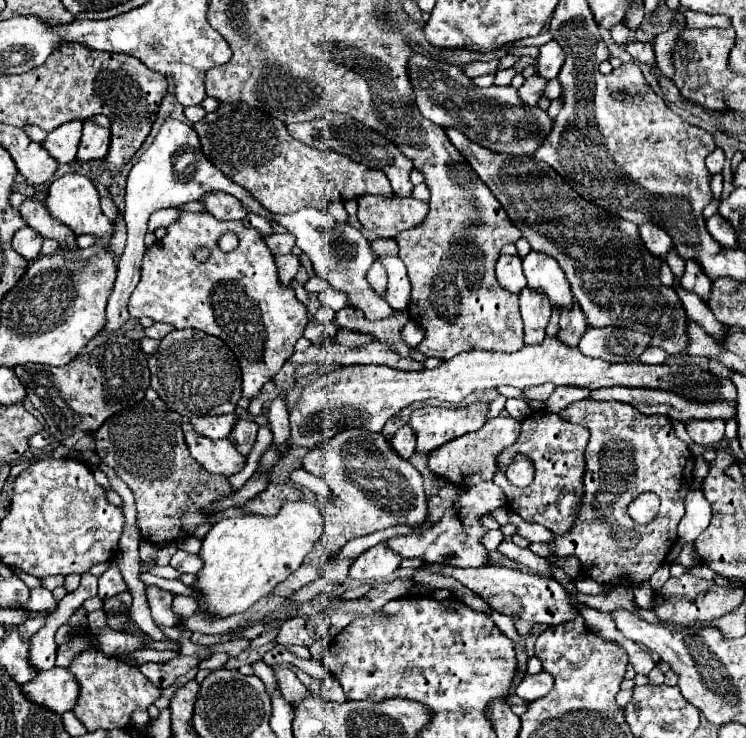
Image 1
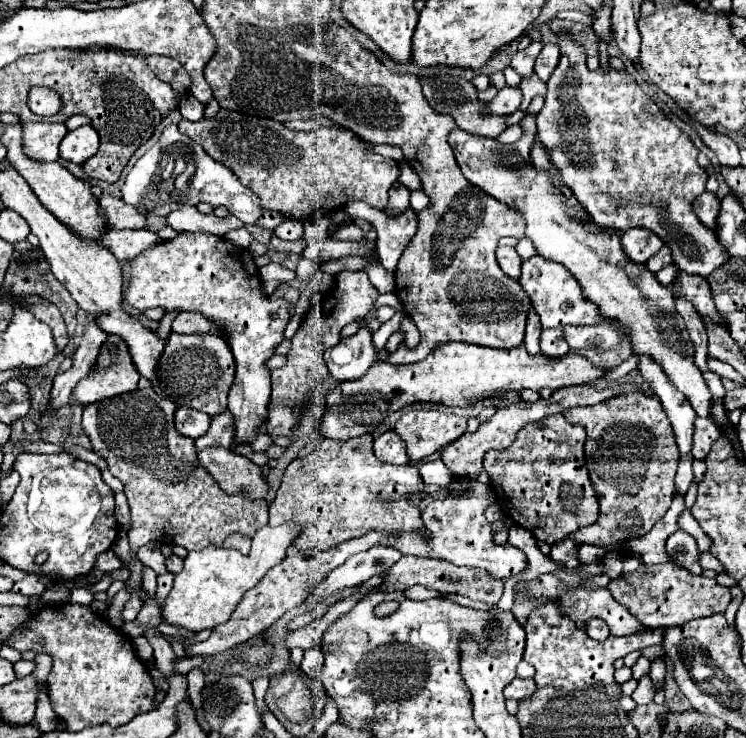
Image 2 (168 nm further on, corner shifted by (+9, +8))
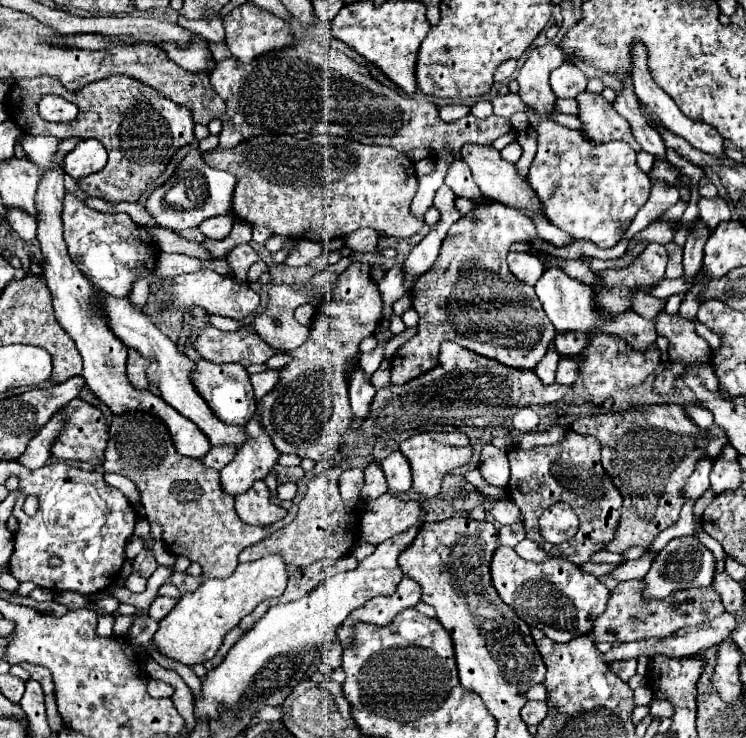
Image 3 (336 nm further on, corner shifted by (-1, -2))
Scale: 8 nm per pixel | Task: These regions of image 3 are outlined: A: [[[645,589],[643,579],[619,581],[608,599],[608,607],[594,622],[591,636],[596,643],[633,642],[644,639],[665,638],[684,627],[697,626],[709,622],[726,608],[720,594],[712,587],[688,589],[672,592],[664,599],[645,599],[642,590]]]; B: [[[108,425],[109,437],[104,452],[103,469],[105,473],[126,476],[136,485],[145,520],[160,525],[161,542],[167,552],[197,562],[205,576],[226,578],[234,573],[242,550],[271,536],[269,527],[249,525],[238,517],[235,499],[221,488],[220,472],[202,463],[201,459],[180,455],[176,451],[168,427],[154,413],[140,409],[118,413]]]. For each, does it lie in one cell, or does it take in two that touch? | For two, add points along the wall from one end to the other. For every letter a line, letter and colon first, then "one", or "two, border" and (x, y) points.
A: one
B: one

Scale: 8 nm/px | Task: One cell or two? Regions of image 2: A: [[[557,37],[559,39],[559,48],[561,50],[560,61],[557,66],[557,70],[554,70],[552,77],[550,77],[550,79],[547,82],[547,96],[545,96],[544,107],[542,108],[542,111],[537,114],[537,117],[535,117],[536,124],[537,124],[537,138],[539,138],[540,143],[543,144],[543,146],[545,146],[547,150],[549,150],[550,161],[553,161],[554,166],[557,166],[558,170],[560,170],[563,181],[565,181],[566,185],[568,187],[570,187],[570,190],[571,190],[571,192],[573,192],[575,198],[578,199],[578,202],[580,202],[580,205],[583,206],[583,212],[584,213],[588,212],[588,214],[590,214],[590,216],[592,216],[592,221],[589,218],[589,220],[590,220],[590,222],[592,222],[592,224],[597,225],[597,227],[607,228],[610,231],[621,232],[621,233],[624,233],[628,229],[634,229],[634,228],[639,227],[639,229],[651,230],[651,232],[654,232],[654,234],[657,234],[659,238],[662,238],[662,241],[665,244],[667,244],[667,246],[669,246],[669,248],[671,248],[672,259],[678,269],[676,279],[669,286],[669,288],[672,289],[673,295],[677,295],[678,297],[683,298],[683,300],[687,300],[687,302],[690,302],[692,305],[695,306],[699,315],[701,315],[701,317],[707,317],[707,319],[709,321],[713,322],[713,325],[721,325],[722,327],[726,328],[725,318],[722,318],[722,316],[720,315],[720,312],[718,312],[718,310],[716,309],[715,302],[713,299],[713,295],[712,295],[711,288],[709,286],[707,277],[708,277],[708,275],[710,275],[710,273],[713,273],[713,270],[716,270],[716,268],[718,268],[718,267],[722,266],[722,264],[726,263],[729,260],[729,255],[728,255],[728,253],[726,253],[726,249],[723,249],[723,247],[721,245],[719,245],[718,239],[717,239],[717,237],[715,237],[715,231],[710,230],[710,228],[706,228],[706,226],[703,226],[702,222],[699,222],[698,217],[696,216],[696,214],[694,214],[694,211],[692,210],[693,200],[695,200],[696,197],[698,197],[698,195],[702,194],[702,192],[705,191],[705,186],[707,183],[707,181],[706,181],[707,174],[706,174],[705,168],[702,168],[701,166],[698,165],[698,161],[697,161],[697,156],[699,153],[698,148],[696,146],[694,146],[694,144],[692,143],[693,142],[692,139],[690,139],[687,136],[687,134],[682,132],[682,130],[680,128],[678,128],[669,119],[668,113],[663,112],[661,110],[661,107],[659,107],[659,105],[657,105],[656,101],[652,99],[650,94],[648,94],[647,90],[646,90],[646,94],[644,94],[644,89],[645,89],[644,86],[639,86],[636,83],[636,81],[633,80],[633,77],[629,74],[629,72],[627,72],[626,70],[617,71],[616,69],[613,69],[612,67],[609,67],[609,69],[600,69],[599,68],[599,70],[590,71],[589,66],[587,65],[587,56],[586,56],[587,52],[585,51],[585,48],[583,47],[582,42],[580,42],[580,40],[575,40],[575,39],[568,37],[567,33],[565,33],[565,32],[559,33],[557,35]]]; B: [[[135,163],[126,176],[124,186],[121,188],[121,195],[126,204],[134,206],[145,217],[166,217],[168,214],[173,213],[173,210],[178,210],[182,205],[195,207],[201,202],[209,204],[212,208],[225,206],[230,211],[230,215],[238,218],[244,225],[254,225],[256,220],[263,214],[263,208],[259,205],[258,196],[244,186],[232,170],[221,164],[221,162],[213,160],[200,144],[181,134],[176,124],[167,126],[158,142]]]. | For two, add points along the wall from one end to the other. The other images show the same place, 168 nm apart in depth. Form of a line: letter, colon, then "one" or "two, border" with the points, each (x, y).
A: two, border (678, 271), (692, 274), (706, 277)
B: one

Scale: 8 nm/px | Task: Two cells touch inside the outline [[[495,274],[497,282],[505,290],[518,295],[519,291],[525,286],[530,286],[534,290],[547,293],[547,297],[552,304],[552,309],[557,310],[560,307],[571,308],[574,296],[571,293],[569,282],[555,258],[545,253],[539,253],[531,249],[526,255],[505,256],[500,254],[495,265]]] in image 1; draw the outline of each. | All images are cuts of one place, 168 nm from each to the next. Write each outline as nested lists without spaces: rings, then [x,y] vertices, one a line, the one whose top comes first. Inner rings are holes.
[[[531,249],[522,256],[522,268],[527,280],[526,286],[547,293],[552,309],[571,308],[574,296],[566,276],[555,258]]]
[[[500,254],[495,265],[495,274],[501,287],[516,295],[527,284],[522,268],[522,257],[519,255]]]

